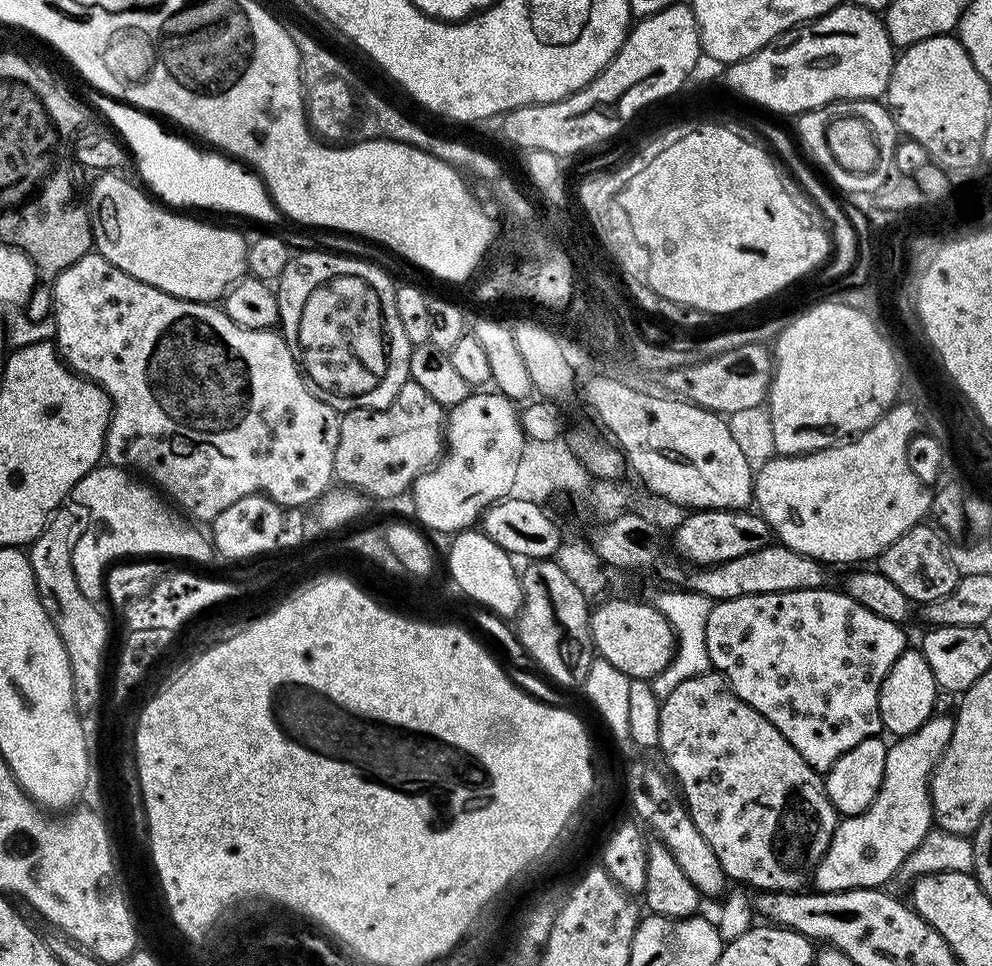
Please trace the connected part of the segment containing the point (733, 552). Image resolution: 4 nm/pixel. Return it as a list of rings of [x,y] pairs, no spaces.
[[[709,508],[692,510],[685,516],[688,517],[676,528],[674,552],[681,561],[692,566],[711,566],[730,562],[730,558],[754,554],[754,550],[762,550],[774,540],[771,526],[766,523],[763,516],[752,510]]]

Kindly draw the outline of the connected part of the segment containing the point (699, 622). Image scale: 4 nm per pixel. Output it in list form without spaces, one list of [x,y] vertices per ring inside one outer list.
[[[678,588],[668,590],[670,591],[662,592],[656,600],[654,599],[654,607],[670,622],[672,631],[676,636],[676,650],[671,662],[666,670],[653,677],[650,682],[655,696],[660,700],[668,697],[675,686],[681,685],[682,682],[690,678],[698,677],[711,669],[704,629],[714,602],[706,598],[705,595],[698,595],[695,592]]]

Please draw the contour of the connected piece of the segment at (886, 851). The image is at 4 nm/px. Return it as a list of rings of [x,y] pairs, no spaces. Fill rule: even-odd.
[[[934,714],[918,730],[909,736],[895,737],[888,744],[886,774],[882,774],[882,786],[874,802],[862,814],[845,816],[837,823],[826,854],[814,869],[814,884],[822,892],[849,892],[855,888],[880,888],[888,879],[899,873],[910,854],[917,850],[928,832],[934,828],[932,819],[932,795],[930,782],[932,771],[946,754],[950,738],[954,734],[955,719],[948,714]]]

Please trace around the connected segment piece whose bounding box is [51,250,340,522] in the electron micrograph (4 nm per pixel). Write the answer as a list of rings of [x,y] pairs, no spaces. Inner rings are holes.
[[[95,250],[78,258],[78,262],[74,262],[74,266],[59,272],[51,284],[54,332],[62,332],[62,336],[64,336],[64,328],[70,328],[70,326],[80,328],[82,326],[82,330],[80,330],[82,338],[80,338],[80,344],[76,344],[78,348],[76,346],[68,348],[68,344],[66,344],[66,352],[70,352],[70,356],[74,356],[74,358],[70,358],[70,362],[74,362],[74,365],[78,364],[78,366],[72,367],[72,371],[81,373],[89,380],[99,384],[104,389],[104,393],[112,399],[112,421],[108,423],[108,433],[104,439],[104,456],[109,465],[125,470],[135,470],[137,473],[145,472],[149,476],[147,479],[173,505],[181,504],[181,506],[176,506],[183,509],[196,522],[201,522],[200,520],[211,522],[214,518],[218,518],[218,514],[222,514],[222,510],[234,506],[234,502],[238,502],[238,498],[246,498],[255,492],[264,493],[265,496],[284,505],[285,508],[300,510],[303,509],[303,504],[310,503],[309,505],[311,505],[313,502],[319,501],[320,497],[333,487],[334,450],[338,450],[340,416],[335,408],[326,406],[326,402],[317,398],[301,365],[288,349],[288,344],[279,331],[246,330],[242,326],[238,326],[238,322],[230,322],[230,318],[226,318],[223,307],[212,302],[183,300],[177,296],[166,294],[146,282],[138,282],[138,278],[130,278],[130,274],[118,270],[118,266],[114,266],[109,260],[102,258],[100,253]]]

